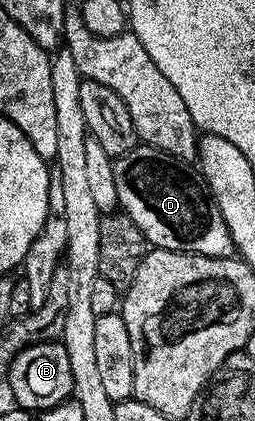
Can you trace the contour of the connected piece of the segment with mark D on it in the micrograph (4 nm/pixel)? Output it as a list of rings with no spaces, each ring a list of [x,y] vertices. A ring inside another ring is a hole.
[[[138,144],[133,150],[127,150],[113,161],[114,184],[118,188],[118,203],[123,213],[138,224],[149,247],[158,250],[177,250],[183,254],[197,254],[211,258],[233,257],[234,247],[230,232],[225,228],[218,208],[212,203],[199,173],[189,163],[179,162],[166,152],[155,150],[152,146]]]

